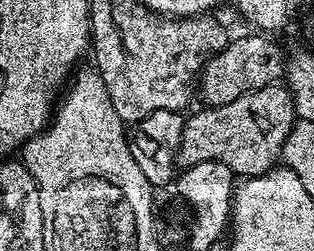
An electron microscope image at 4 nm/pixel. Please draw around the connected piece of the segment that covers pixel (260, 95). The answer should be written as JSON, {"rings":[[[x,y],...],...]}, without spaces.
{"rings":[[[283,85],[257,89],[253,93],[245,93],[245,97],[237,97],[237,101],[229,101],[229,105],[204,106],[202,110],[196,115],[186,116],[177,156],[178,166],[184,168],[201,165],[201,161],[221,161],[221,165],[229,165],[229,169],[236,177],[263,175],[276,166],[280,162],[283,146],[297,118],[293,97]]]}

